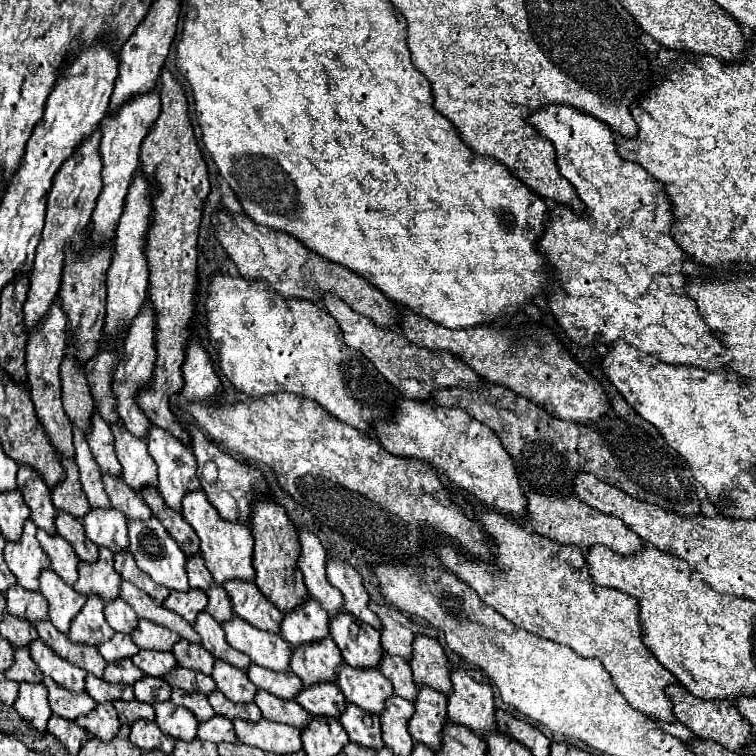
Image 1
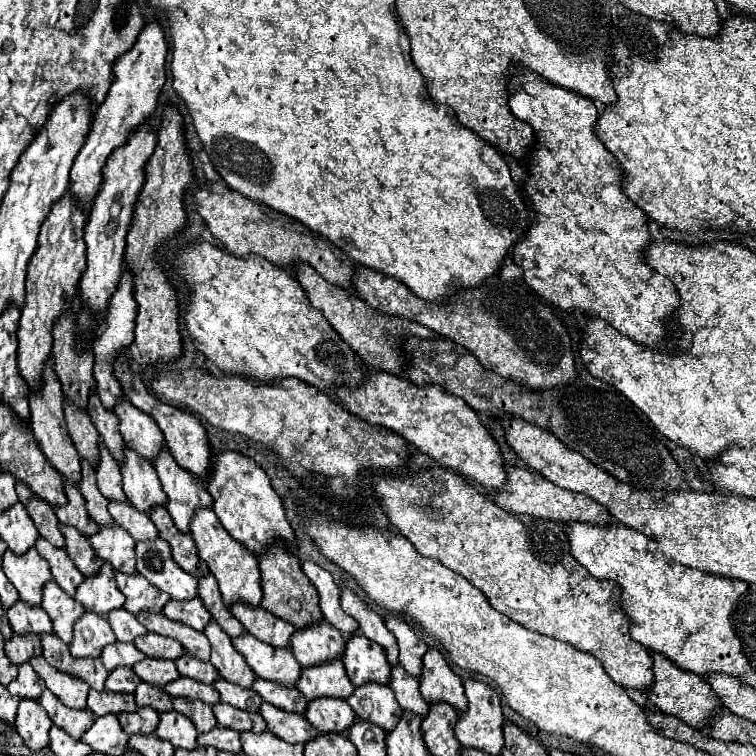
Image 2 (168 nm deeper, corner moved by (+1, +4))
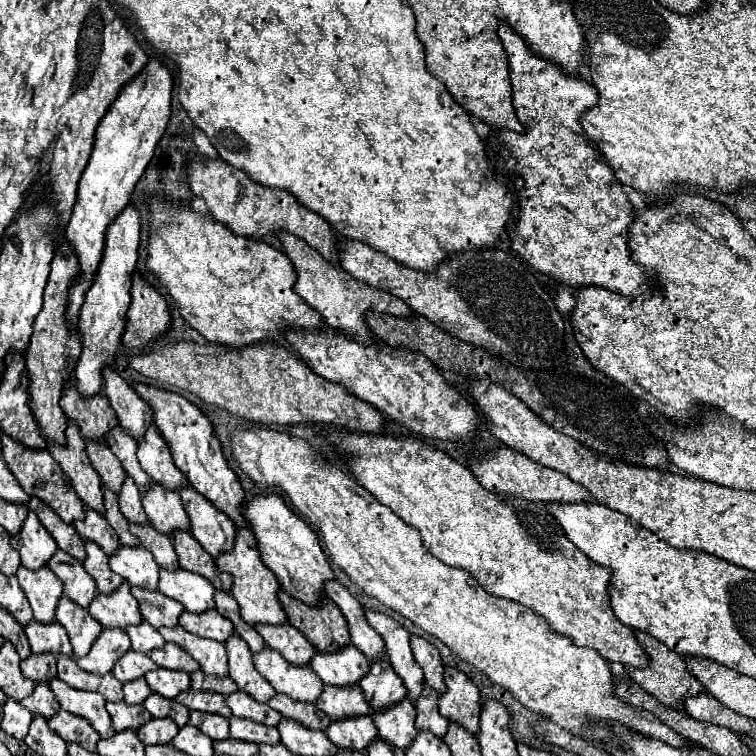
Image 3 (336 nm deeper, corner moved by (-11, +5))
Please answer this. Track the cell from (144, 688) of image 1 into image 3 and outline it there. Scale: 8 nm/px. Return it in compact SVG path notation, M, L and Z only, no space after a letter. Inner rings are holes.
M156 693L148 695L144 701L144 707L152 713L152 717L170 717L178 727L188 723L188 707L174 699L164 699Z

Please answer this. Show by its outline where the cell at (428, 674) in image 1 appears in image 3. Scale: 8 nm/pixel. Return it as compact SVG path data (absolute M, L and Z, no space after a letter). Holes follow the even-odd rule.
M446 667L444 671L446 691L440 695L440 713L456 723L462 723L470 733L476 735L480 721L480 691L478 687L458 669Z

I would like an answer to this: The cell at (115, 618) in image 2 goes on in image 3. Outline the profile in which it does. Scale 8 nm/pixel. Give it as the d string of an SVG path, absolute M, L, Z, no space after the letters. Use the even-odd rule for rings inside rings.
M142 619L140 625L126 627L126 633L132 639L132 649L134 651L148 653L148 651L152 651L156 647L162 647L166 643L164 637L158 633L158 629L154 629L146 619Z

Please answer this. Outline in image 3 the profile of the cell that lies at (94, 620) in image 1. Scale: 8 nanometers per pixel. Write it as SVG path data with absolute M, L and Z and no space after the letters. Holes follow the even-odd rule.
M104 627L88 655L78 659L78 667L96 675L112 671L116 659L130 649L130 639L120 627Z

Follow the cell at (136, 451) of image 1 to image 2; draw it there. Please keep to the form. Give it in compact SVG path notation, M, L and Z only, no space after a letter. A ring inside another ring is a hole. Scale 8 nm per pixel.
M126 448L124 454L126 454L126 462L122 464L122 476L124 476L124 492L128 496L128 502L144 514L150 514L154 506L164 506L168 502L168 496L160 486L152 462L140 458L130 448Z

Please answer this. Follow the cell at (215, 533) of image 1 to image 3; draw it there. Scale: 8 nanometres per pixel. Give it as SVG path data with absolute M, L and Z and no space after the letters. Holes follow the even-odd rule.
M238 527L236 529L236 539L230 551L222 551L216 557L216 565L222 571L228 571L232 575L232 595L236 597L238 605L240 605L240 615L246 623L270 623L270 625L280 625L286 621L286 615L282 611L282 605L278 601L278 591L280 591L280 583L276 579L276 575L272 571L268 571L268 567L264 567L258 547L256 547L256 539L252 535L252 531L248 527Z

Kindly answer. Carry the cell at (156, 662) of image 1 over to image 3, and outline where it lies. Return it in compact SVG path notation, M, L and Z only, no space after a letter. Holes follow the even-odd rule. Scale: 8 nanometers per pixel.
M154 669L144 675L150 689L166 699L174 699L180 691L190 689L190 675L184 671L170 671L170 669Z

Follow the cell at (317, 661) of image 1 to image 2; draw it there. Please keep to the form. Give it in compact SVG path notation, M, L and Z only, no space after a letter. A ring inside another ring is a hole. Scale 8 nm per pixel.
M340 660L302 670L302 678L298 680L296 688L306 700L316 700L316 696L336 696L346 700L354 692L354 686L348 680Z

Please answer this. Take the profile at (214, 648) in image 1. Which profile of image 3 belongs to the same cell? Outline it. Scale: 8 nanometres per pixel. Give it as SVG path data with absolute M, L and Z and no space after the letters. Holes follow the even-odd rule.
M234 633L226 641L228 651L228 665L230 665L230 677L236 681L238 689L246 691L258 701L268 701L276 691L270 687L270 683L256 671L252 663L252 651L248 645Z

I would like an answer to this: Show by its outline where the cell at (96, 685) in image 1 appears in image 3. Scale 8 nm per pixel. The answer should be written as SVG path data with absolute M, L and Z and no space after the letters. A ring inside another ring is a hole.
M118 701L106 703L106 711L112 717L112 725L116 731L124 731L124 729L136 729L140 727L140 723L146 723L152 715L148 715L148 711L138 703L138 705L128 705L126 701Z

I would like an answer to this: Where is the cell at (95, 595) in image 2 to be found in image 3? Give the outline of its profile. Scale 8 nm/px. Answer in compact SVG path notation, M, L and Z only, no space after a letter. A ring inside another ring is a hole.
M122 581L122 585L110 595L100 593L90 603L88 611L104 627L122 627L124 629L128 625L136 625L136 623L142 621L138 603L132 597L130 585L126 581Z

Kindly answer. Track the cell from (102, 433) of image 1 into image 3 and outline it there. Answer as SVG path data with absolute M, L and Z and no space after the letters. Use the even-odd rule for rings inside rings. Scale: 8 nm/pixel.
M130 475L122 483L122 489L118 493L118 503L120 503L122 515L128 521L134 521L134 523L146 523L148 521L144 507L142 507L142 501L140 501L140 491L138 491L138 487Z

